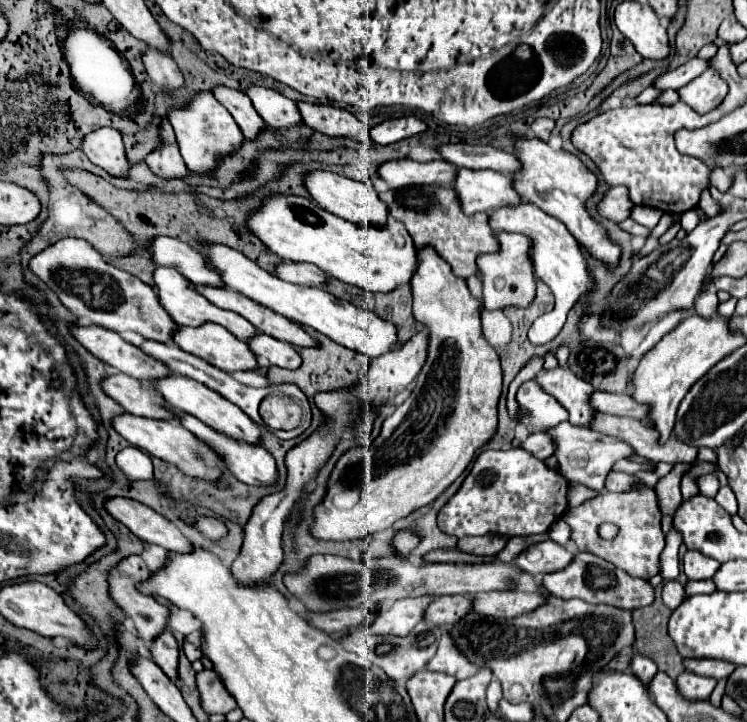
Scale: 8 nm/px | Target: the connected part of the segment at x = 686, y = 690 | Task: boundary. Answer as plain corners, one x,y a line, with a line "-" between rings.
683,672
675,680
675,684
677,684
679,694
683,694
683,698
687,698
687,700
703,700
703,698
711,696
717,680
715,678
705,678
705,676

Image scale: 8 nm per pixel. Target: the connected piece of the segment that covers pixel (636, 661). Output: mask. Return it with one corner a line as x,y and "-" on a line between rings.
631,654
631,672
647,686
649,680
655,676
657,666
655,662
651,662
651,658
643,658
641,654

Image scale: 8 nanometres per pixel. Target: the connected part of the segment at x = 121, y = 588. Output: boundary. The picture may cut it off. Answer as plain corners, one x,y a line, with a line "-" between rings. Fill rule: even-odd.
127,556
107,572
107,584
109,584
111,600
125,612
127,618
133,620
133,624
135,624
135,628
139,632
139,638
151,642
155,636
159,636
165,630
169,610
167,610
167,606
161,606
153,596
145,596
139,590
135,590
135,584
145,580
147,576
149,576
149,568
141,560
141,556

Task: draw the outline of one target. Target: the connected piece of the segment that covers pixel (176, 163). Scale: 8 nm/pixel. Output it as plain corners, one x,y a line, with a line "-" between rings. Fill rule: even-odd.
167,118
159,124
159,146
145,158
149,168
163,178
183,178
187,176
187,166
179,154
179,144
175,142
175,132

